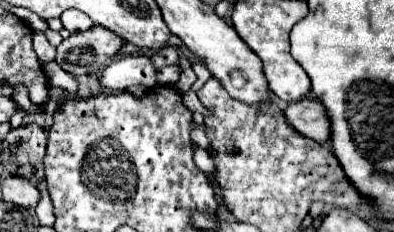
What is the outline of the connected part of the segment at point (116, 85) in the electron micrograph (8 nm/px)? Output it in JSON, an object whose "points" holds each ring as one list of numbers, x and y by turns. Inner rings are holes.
{"points":[[138,55,138,57,122,57,120,61,110,63,104,69,100,83,112,91,124,91,136,85,154,87,158,83,158,77,150,57]]}

